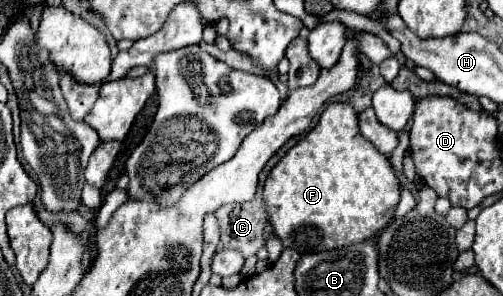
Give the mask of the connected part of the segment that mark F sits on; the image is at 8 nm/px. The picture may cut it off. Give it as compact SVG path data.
M329 103L319 123L271 169L263 187L263 203L273 233L281 239L283 247L293 247L299 253L319 253L369 239L383 231L393 219L399 193L399 181L389 159L379 153L371 141L361 137L353 107L349 103Z

